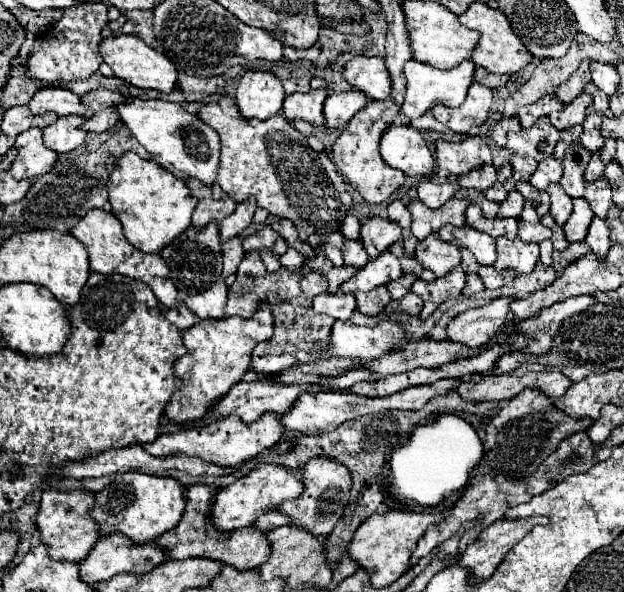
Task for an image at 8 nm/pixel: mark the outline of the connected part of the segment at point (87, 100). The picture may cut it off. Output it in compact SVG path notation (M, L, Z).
M96 88L80 98L82 98L82 104L94 112L82 124L82 128L86 132L104 132L104 130L112 128L118 122L118 114L116 114L114 106L126 102L120 92L112 92L108 88Z

